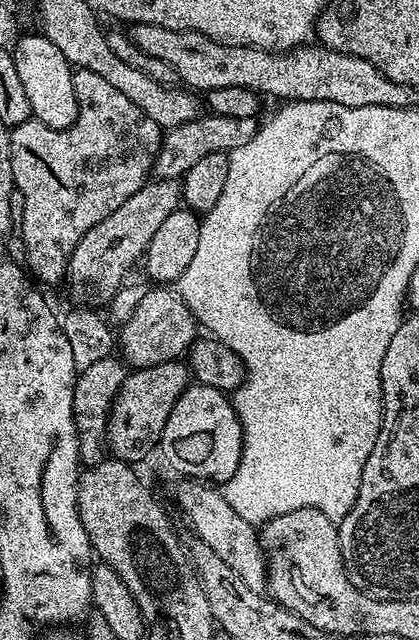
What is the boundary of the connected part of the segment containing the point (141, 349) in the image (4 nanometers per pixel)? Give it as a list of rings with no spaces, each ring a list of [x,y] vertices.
[[[151,286],[139,300],[139,305],[131,312],[131,317],[117,332],[117,348],[122,359],[132,369],[157,366],[161,362],[180,359],[197,339],[197,321],[171,286]]]

